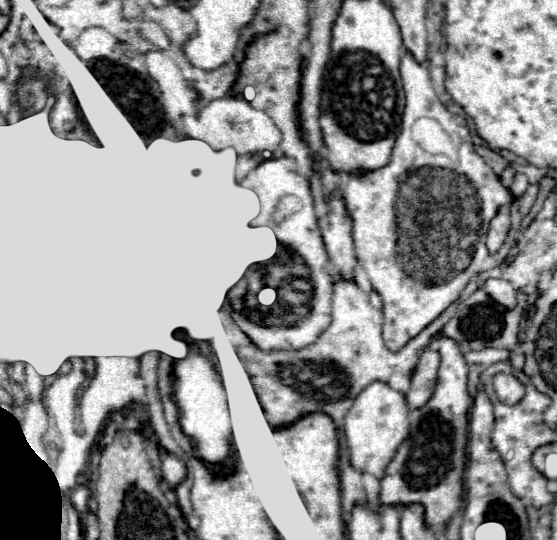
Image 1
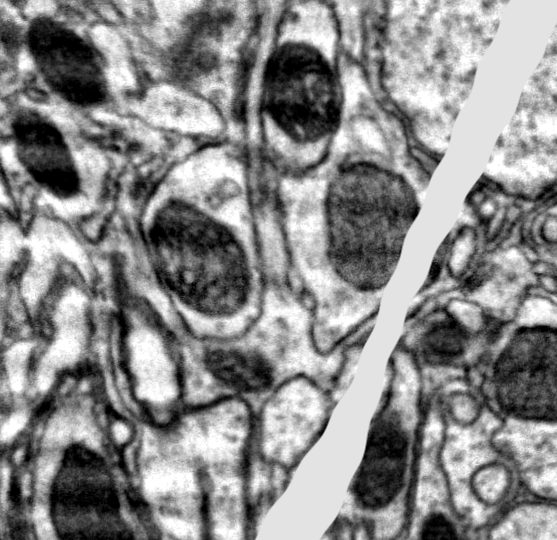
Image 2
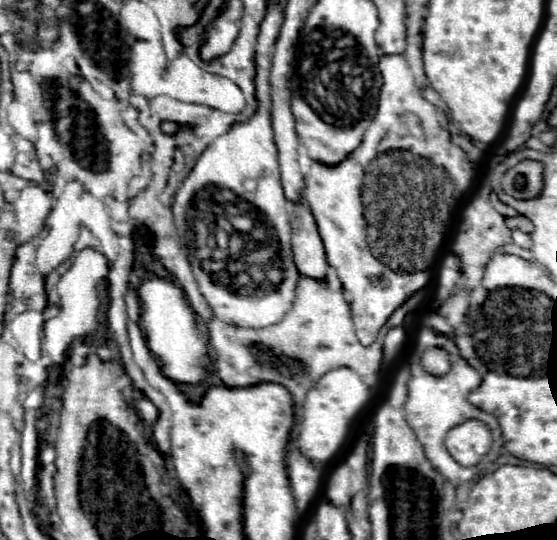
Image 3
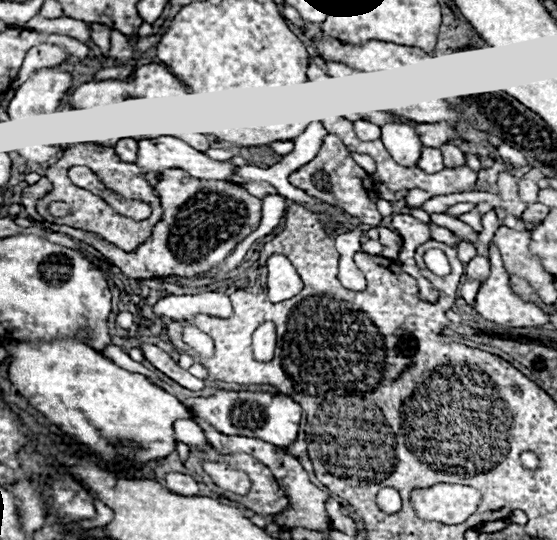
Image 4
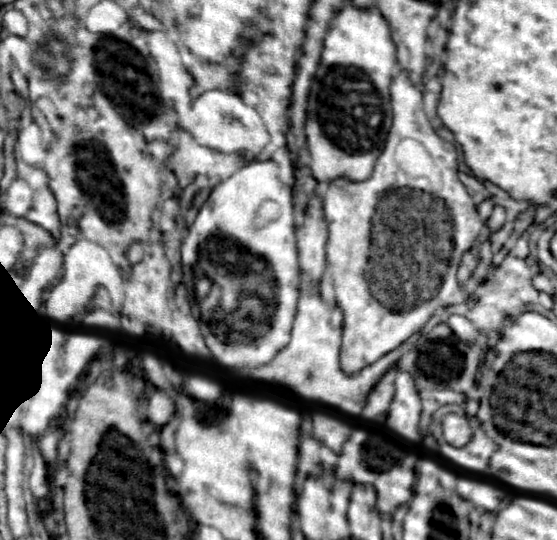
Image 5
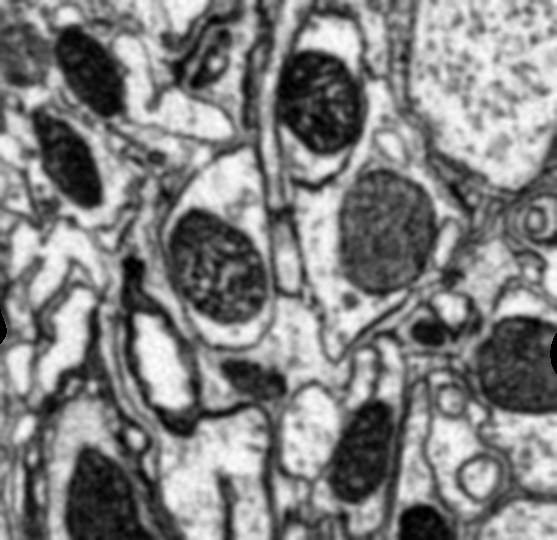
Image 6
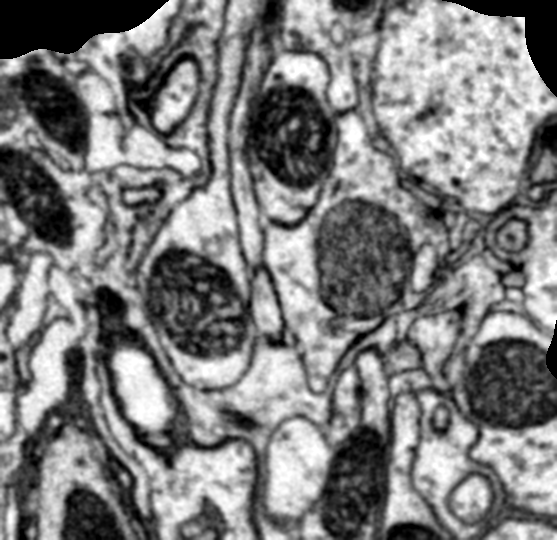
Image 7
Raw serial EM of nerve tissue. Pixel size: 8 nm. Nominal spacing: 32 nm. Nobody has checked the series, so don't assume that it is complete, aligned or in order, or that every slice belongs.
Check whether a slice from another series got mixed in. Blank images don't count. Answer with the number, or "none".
4

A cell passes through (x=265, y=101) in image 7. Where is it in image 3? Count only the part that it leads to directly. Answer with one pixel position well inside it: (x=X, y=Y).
(x=336, y=78)

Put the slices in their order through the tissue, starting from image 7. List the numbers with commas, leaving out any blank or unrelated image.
7, 3, 6, 2, 1, 5

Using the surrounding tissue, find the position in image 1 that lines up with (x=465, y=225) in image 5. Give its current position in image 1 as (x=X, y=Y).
(x=489, y=195)

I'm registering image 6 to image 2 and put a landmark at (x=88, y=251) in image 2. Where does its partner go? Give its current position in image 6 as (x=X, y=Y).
(x=104, y=259)

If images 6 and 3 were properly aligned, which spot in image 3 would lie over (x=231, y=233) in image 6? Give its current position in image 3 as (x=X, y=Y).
(x=247, y=207)

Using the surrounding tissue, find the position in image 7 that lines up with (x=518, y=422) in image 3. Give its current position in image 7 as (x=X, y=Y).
(x=516, y=474)

